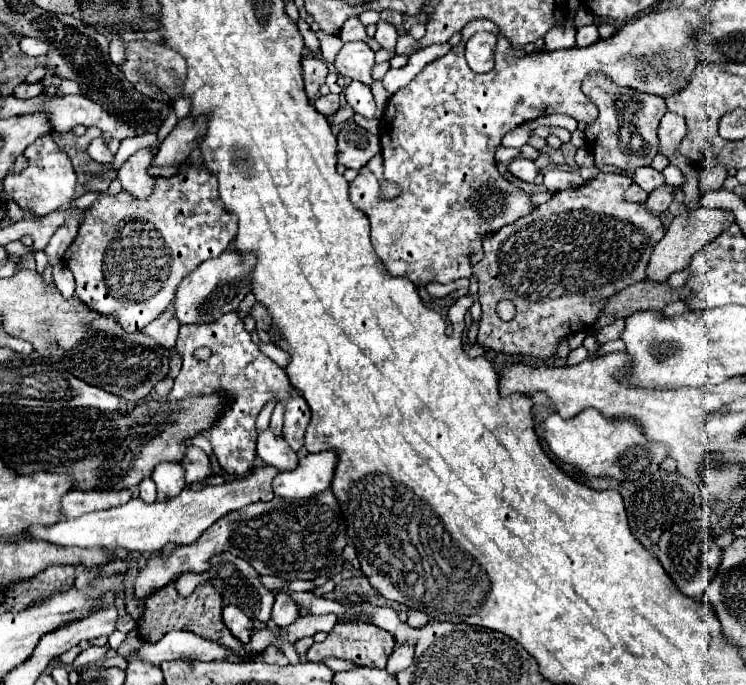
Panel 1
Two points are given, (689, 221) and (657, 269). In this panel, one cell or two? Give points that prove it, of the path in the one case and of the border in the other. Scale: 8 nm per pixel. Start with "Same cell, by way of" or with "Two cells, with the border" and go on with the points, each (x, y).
Same cell, by way of (683, 235)

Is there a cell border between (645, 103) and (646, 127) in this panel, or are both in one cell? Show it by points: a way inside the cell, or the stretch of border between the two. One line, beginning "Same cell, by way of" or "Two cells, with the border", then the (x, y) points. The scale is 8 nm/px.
Same cell, by way of (648, 115)

